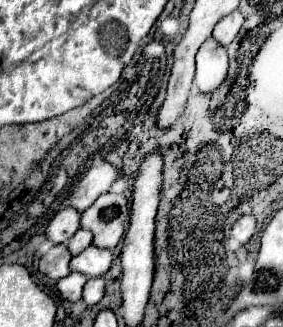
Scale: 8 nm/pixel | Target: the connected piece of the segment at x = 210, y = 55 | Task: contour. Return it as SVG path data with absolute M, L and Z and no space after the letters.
M209 38L197 52L195 88L203 94L217 90L227 78L227 50Z

